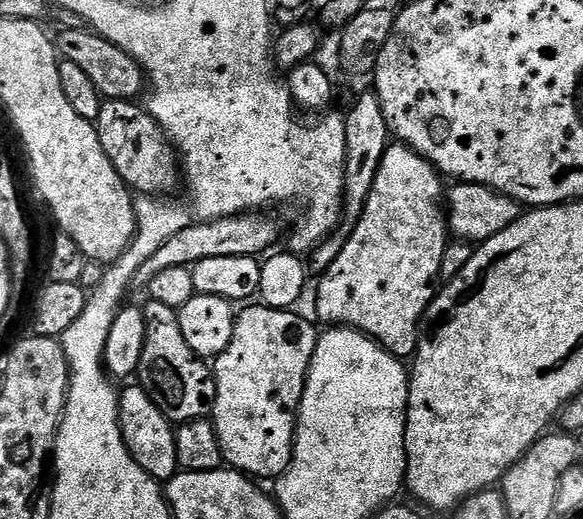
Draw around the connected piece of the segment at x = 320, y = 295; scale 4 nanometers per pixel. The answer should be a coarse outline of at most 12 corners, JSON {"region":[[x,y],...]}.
{"region":[[391,144],[318,321],[407,360],[449,245],[444,179]]}

